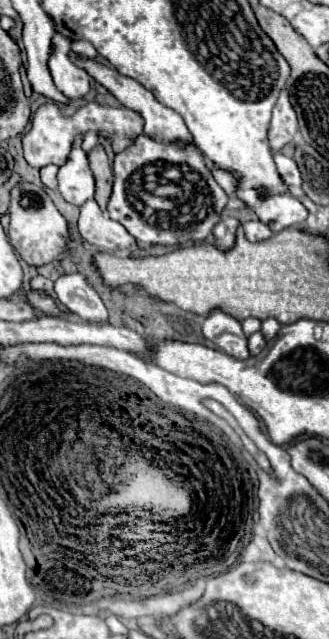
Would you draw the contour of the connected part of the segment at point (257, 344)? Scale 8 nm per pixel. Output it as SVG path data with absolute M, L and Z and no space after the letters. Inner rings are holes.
M256 331L254 335L250 335L250 339L248 339L248 349L250 349L252 355L258 355L258 353L264 349L264 345L266 345L266 339L264 339L262 331Z

